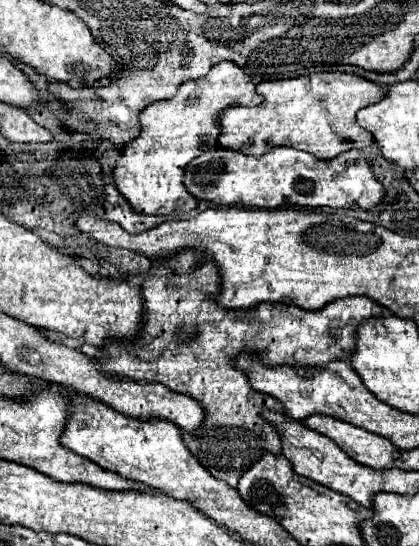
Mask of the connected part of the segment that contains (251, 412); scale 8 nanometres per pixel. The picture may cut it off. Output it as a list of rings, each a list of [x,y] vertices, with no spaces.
[[[179,252],[175,260],[163,260],[159,262],[151,274],[143,282],[143,298],[147,298],[145,304],[145,332],[143,340],[139,344],[127,344],[127,348],[119,348],[119,344],[111,344],[111,348],[105,348],[107,356],[99,358],[101,368],[115,376],[125,376],[133,380],[147,380],[147,382],[161,382],[173,392],[189,394],[195,400],[199,400],[207,410],[207,420],[203,422],[203,428],[199,432],[187,434],[183,432],[183,440],[191,454],[205,466],[209,472],[225,480],[229,486],[237,486],[239,476],[247,472],[265,452],[271,452],[275,456],[281,454],[281,438],[269,420],[261,416],[263,410],[275,410],[279,414],[285,414],[285,408],[279,400],[273,400],[269,394],[257,392],[251,388],[247,374],[237,368],[235,360],[239,354],[255,354],[263,364],[271,366],[325,366],[333,360],[347,360],[351,356],[351,350],[355,348],[357,328],[363,320],[381,316],[383,308],[365,298],[365,296],[347,296],[339,298],[331,304],[327,304],[321,310],[303,310],[299,306],[287,306],[287,304],[259,304],[249,310],[227,310],[221,308],[211,296],[219,290],[219,274],[215,264],[207,260],[207,256],[199,256],[199,252]]]

